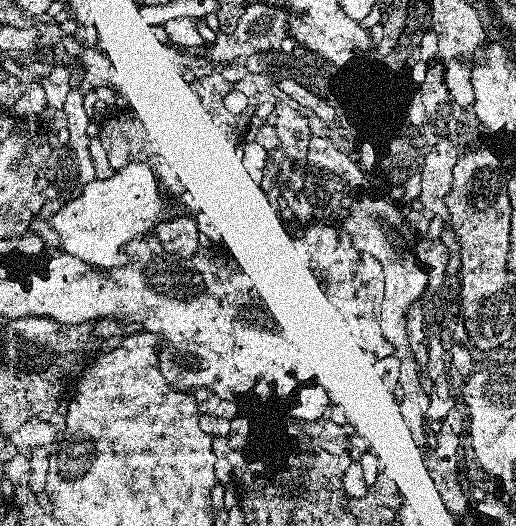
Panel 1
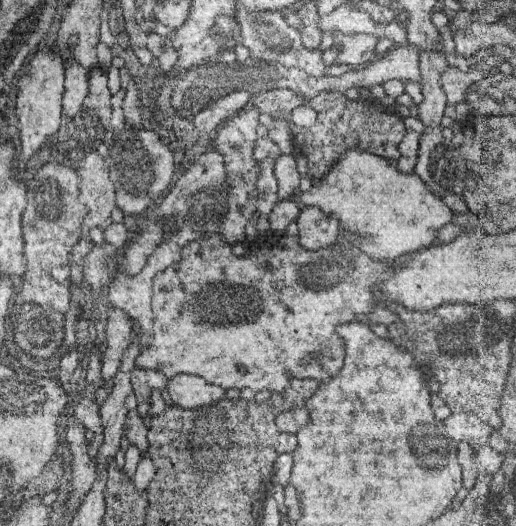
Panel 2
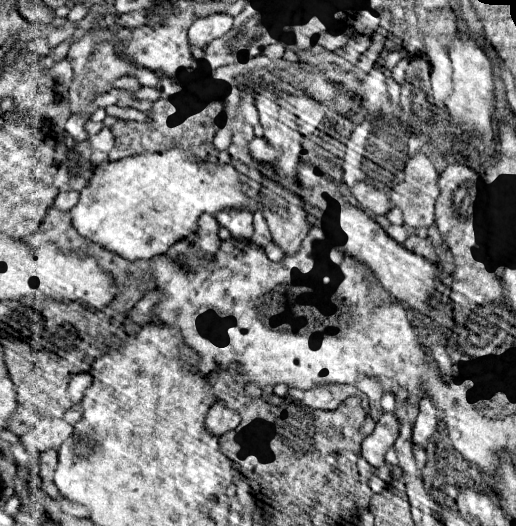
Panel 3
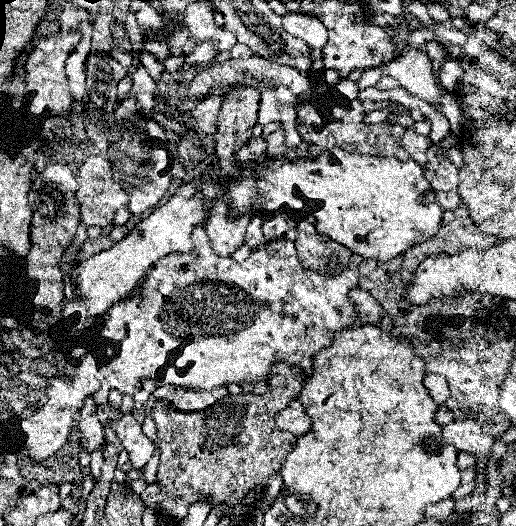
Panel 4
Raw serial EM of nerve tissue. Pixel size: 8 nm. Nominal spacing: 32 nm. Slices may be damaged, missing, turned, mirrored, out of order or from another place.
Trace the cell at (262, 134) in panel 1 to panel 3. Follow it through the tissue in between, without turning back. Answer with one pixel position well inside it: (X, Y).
(260, 149)

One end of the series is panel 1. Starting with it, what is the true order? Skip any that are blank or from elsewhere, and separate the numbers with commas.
1, 2, 3, 4

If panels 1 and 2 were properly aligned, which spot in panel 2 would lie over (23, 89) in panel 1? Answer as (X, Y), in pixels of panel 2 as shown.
(487, 86)

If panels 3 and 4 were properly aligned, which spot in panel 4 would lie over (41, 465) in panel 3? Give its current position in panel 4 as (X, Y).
(474, 465)

